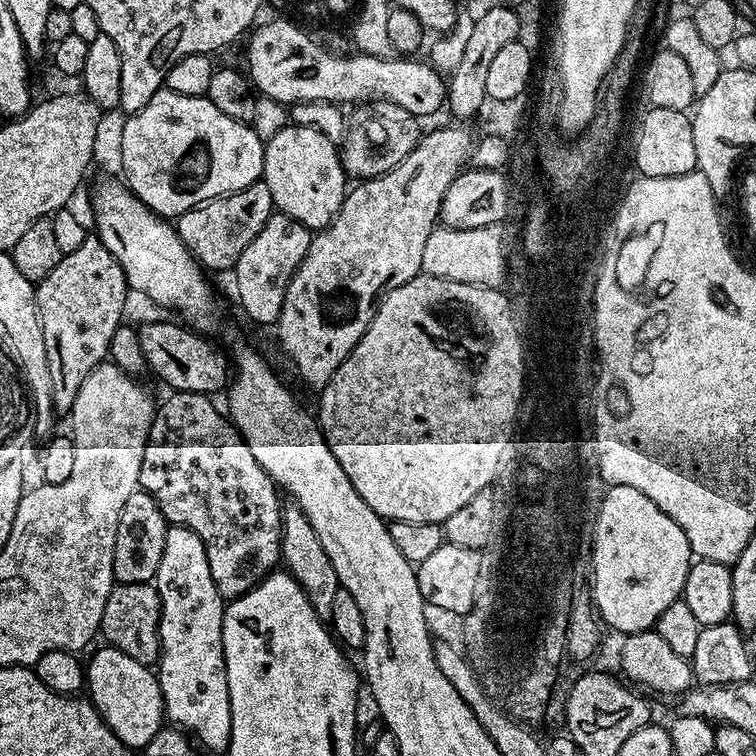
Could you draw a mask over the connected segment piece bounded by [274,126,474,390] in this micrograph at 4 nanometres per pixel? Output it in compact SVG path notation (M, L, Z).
M456 127L460 128L436 128L433 132L425 131L423 135L421 135L420 141L416 144L416 149L402 162L398 162L398 166L394 166L394 170L390 170L381 176L373 176L371 180L357 183L357 188L354 189L353 192L351 189L351 191L345 195L342 206L332 222L325 226L325 228L319 229L319 231L313 235L310 250L306 250L306 258L302 258L298 270L292 275L292 279L288 282L284 305L274 325L276 336L280 339L281 350L292 359L292 364L296 367L297 374L300 375L313 390L324 388L326 382L330 382L334 370L338 370L338 366L342 366L342 362L350 354L350 350L354 350L354 346L362 338L362 334L366 334L366 330L370 326L370 322L376 313L376 305L381 299L385 289L397 288L406 282L410 282L414 277L421 275L422 249L426 246L426 238L430 238L433 228L437 227L440 218L442 198L446 198L446 190L450 190L450 182L457 180L461 172L465 171L474 147L474 136L472 138L471 134L464 129L467 127Z

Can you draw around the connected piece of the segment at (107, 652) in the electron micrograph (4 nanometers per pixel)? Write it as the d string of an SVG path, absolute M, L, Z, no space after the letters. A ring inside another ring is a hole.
M103 646L86 664L86 692L98 714L114 730L126 747L143 750L165 727L164 699L157 673L142 662L134 662L130 654L111 646Z

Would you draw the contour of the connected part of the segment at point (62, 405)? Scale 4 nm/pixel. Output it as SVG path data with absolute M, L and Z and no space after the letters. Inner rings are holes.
M95 234L85 235L82 246L78 250L70 250L61 255L58 266L46 274L35 285L36 305L42 322L42 338L46 338L46 362L50 362L50 390L52 391L52 407L57 413L71 413L74 398L78 398L78 390L82 382L101 362L109 359L108 347L110 338L114 338L114 330L121 327L123 302L126 301L128 280L124 276L122 266L118 266L118 258L110 254L110 250Z

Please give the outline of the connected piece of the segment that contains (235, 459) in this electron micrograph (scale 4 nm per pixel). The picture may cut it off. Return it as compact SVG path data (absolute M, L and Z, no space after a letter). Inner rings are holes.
M179 391L167 395L152 417L139 487L158 502L169 525L184 524L202 538L220 595L245 596L281 563L281 493L258 466L235 424L216 409L211 395Z

